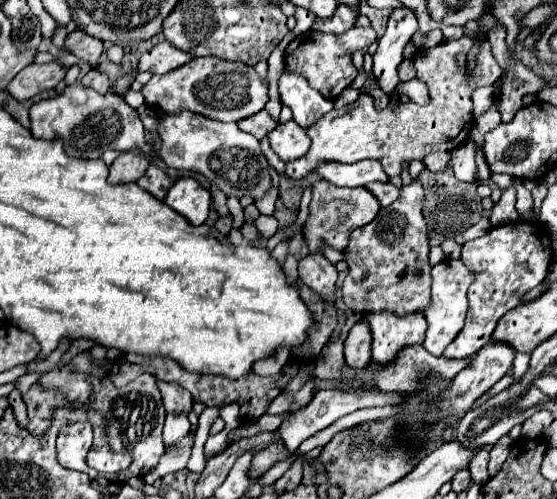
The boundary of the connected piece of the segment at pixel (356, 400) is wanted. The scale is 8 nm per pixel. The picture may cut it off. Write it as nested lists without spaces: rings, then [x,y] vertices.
[[[316,391],[314,397],[312,397],[312,401],[296,415],[296,423],[292,423],[292,419],[288,417],[288,421],[282,425],[282,441],[284,441],[286,449],[288,449],[288,453],[290,453],[290,451],[296,451],[298,445],[300,445],[304,439],[312,437],[312,435],[314,435],[316,431],[320,431],[320,429],[326,429],[328,425],[332,425],[332,423],[334,423],[338,417],[342,417],[342,415],[348,415],[348,413],[352,413],[352,411],[356,411],[356,409],[394,406],[401,401],[402,395],[394,392],[384,393],[375,391],[350,393],[343,391]]]

